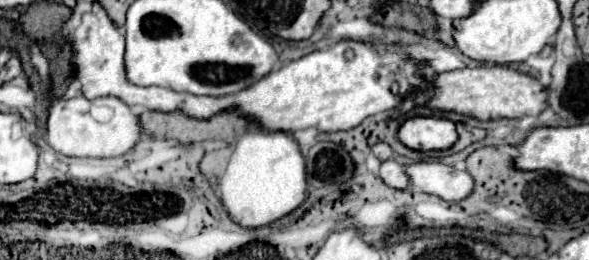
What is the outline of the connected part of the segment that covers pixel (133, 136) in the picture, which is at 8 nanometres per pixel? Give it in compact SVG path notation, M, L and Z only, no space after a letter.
M83 95L73 99L59 99L51 105L47 117L47 143L67 157L117 157L129 151L141 137L141 125L131 109L115 99L85 99Z

